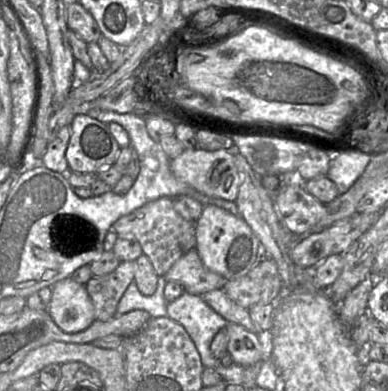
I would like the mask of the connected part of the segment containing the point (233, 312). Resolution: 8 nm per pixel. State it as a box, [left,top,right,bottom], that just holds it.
[200,289,263,334]

